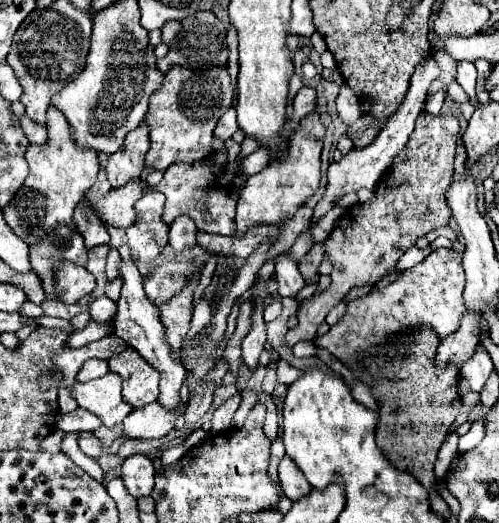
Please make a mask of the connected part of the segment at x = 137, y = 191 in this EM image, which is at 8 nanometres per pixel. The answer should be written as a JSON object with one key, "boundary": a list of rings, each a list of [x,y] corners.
{"boundary":[[[129,181],[125,187],[111,189],[95,205],[89,203],[89,209],[109,227],[129,227],[135,221],[133,205],[145,193],[145,181]]]}

